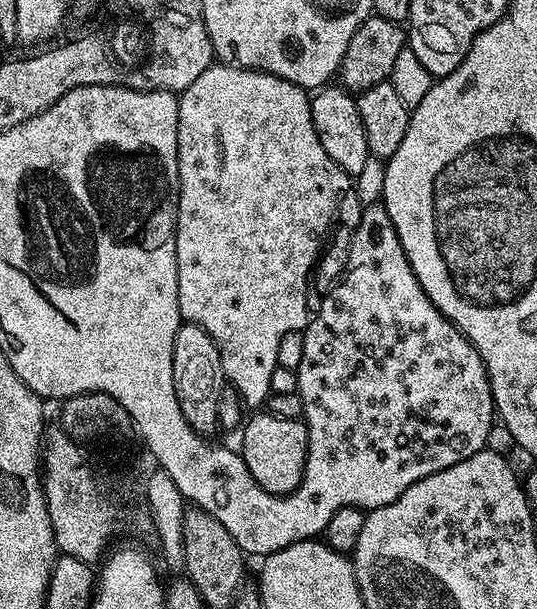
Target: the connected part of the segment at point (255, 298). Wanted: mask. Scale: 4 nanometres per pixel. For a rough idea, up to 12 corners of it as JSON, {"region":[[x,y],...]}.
{"region":[[178,95],[178,308],[250,409],[352,187],[311,96]]}

